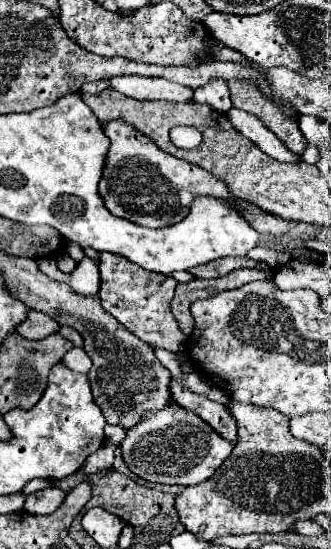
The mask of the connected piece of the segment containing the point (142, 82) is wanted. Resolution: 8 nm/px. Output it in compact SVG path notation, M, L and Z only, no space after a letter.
M112 77L110 85L112 89L132 99L150 99L150 101L164 99L176 103L190 101L190 87L160 77Z

